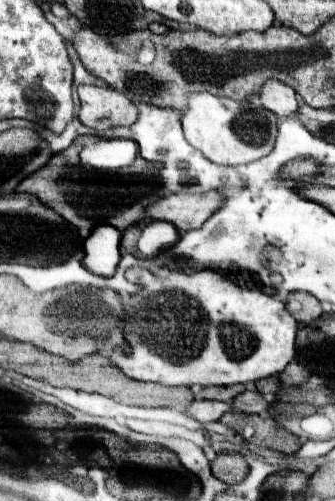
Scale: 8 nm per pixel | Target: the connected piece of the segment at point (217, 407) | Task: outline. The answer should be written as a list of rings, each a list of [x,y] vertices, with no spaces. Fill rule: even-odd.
[[[195,399],[189,407],[187,413],[191,413],[197,421],[209,423],[209,421],[219,421],[227,411],[231,411],[233,405],[225,401],[207,401],[207,399]]]

